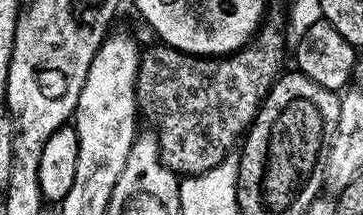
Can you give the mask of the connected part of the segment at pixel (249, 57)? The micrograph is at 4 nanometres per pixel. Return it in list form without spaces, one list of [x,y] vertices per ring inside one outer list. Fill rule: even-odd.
[[[267,16],[256,36],[245,49],[239,49],[217,59],[213,57],[196,57],[193,53],[182,53],[171,45],[154,43],[151,49],[143,48],[138,58],[138,104],[143,110],[154,113],[158,120],[156,132],[162,162],[173,173],[182,177],[194,177],[208,171],[221,163],[222,158],[239,144],[240,138],[249,128],[263,97],[270,86],[278,79],[282,65],[282,52],[286,41],[282,38],[284,25],[276,18]]]

